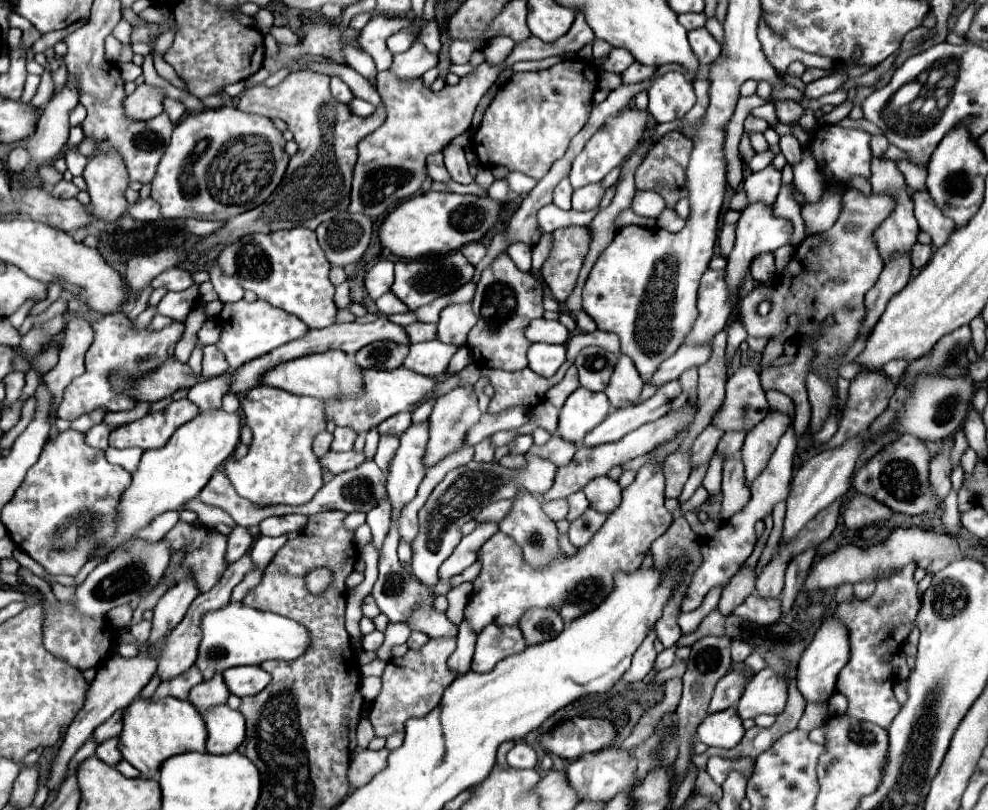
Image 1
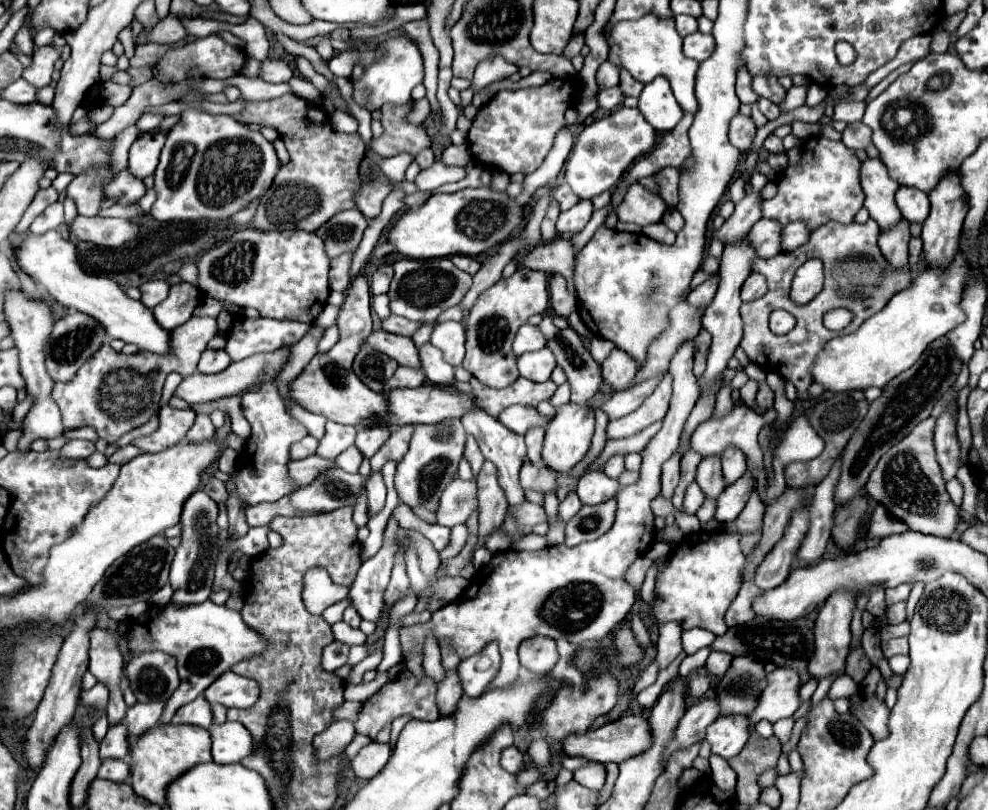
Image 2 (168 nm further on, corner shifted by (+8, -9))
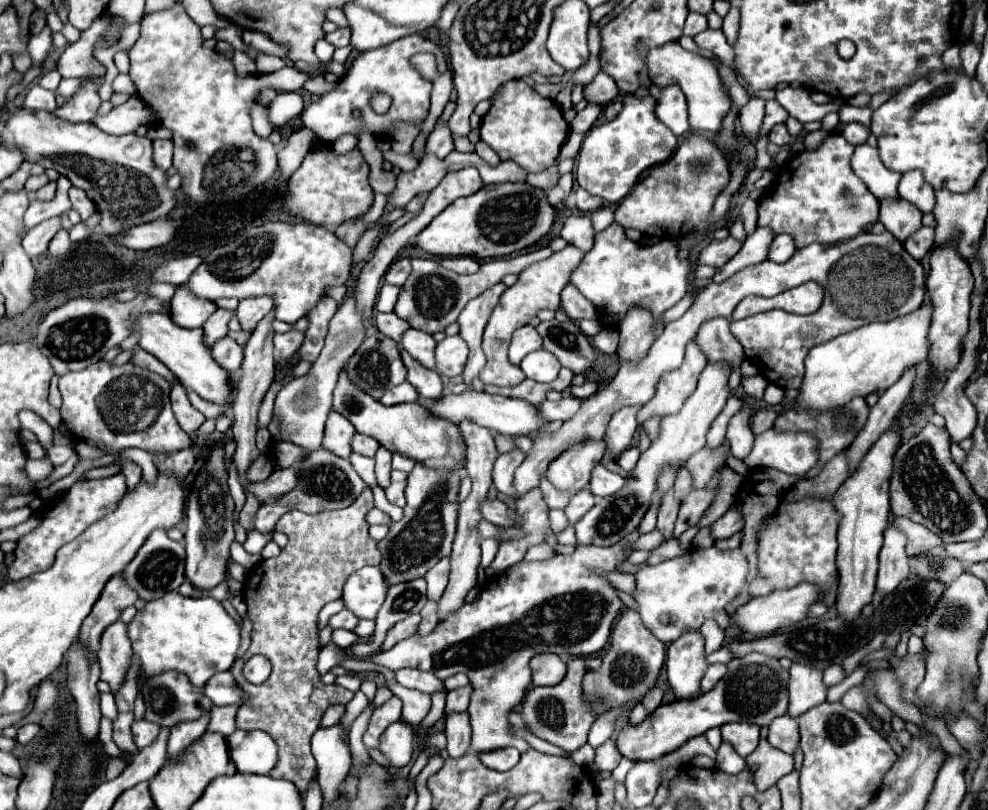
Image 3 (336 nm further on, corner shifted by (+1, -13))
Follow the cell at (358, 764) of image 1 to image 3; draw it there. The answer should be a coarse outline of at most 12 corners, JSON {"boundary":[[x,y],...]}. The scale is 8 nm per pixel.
{"boundary":[[402,720],[388,726],[378,750],[390,766],[410,762],[414,730]]}

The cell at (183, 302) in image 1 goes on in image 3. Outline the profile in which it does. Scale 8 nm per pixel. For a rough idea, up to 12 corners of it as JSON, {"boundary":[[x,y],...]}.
{"boundary":[[186,286],[170,300],[170,318],[182,328],[200,328],[214,302]]}

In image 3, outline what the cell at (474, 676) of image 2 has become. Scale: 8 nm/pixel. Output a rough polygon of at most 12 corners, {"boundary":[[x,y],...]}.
{"boundary":[[472,684],[448,692],[446,714],[468,710]]}

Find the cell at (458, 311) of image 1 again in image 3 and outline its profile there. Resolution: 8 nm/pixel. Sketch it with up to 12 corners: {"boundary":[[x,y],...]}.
{"boundary":[[460,334],[436,346],[436,366],[442,376],[460,376],[468,346]]}

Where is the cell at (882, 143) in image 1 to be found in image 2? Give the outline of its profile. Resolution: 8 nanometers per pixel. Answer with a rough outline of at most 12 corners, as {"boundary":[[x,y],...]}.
{"boundary":[[863,122],[847,124],[843,144],[865,150],[871,144],[871,130]]}

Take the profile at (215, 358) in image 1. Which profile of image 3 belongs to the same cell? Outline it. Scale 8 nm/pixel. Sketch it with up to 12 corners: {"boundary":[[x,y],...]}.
{"boundary":[[226,336],[212,358],[230,374],[242,366],[242,346]]}

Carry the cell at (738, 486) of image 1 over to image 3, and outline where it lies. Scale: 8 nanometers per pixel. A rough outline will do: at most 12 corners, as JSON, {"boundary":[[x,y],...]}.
{"boundary":[[748,406],[728,424],[730,454],[746,460],[752,450]]}

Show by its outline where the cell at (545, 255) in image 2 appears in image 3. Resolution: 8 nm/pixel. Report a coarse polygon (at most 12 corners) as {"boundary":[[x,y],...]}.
{"boundary":[[550,246],[460,274],[414,258],[394,312],[434,334],[506,274],[552,256]]}

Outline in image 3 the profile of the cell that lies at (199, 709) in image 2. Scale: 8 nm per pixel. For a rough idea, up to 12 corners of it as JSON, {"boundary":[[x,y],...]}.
{"boundary":[[210,716],[178,722],[170,730],[168,756],[176,756],[208,728]]}

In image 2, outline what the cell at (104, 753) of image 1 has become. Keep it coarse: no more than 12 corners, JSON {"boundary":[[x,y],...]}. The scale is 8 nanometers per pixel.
{"boundary":[[111,726],[101,740],[101,760],[129,760],[127,728]]}

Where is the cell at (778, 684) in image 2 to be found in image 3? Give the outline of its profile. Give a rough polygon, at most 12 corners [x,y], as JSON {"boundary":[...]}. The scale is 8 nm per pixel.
{"boundary":[[790,666],[786,714],[800,718],[826,700],[822,672]]}

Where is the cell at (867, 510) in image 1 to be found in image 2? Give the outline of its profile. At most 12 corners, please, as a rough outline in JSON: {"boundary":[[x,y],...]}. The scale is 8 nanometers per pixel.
{"boundary":[[877,506],[867,538],[907,532],[909,526]]}

